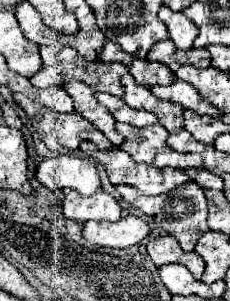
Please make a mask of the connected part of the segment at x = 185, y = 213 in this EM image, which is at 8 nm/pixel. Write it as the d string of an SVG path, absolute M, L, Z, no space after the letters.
M193 180L185 182L185 186L179 186L179 188L171 190L171 192L159 194L159 196L143 196L139 190L135 190L133 186L125 186L125 184L115 186L115 190L121 194L121 198L125 202L139 208L143 214L147 214L155 226L159 226L167 234L175 236L179 240L179 246L185 252L191 252L195 248L195 244L197 244L197 238L205 230L209 230L209 226L207 226L207 200L205 200L203 188L197 186Z

